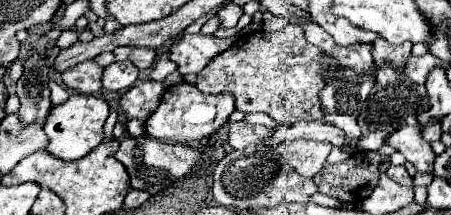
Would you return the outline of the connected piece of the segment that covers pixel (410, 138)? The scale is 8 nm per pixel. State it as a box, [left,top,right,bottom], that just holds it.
[387,126,435,174]

